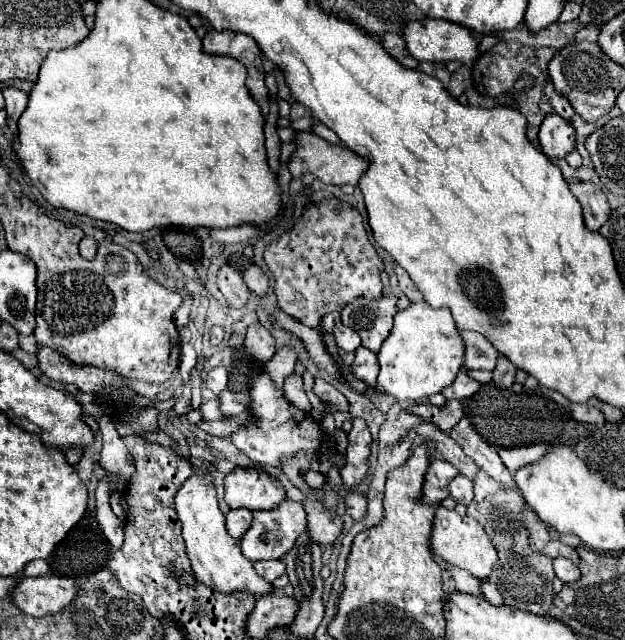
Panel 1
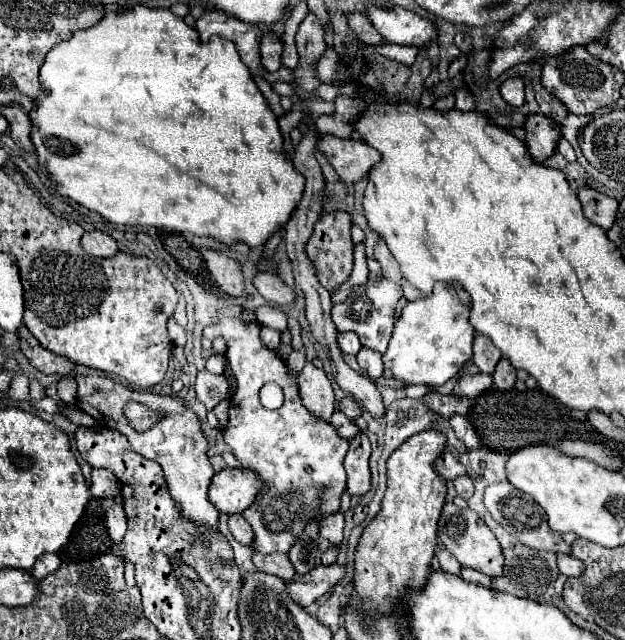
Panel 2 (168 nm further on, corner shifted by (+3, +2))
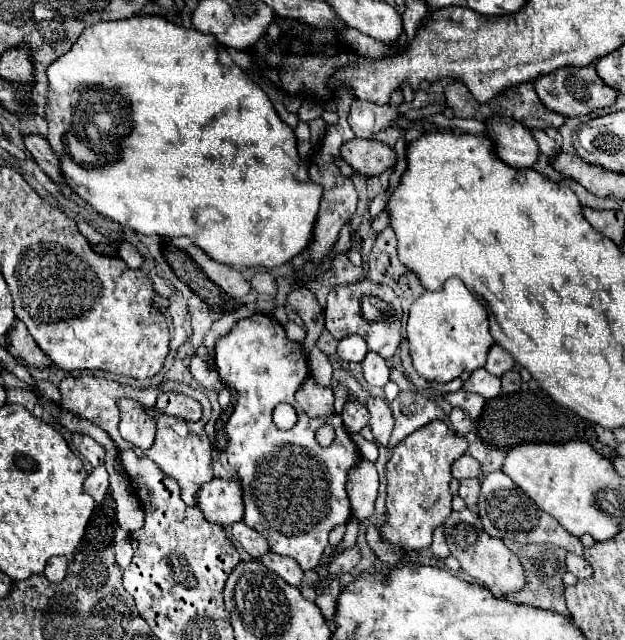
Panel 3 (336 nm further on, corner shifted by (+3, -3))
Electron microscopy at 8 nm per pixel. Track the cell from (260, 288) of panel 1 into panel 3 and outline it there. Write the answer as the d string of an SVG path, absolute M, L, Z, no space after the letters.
M295 285L289 295L287 295L287 303L299 313L299 317L305 321L307 325L307 337L301 341L301 349L305 355L311 353L311 349L315 347L315 341L319 339L325 323L323 323L323 311L315 299L315 295L305 289Z

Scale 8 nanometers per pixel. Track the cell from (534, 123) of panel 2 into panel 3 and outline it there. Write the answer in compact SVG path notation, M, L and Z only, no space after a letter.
M493 117L489 123L489 137L497 149L497 155L515 169L529 169L539 159L539 145L531 129L517 119Z

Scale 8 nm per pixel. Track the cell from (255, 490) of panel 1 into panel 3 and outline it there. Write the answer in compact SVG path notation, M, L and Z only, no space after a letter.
M213 479L197 493L197 507L205 519L217 525L233 525L243 519L245 503L239 479Z

